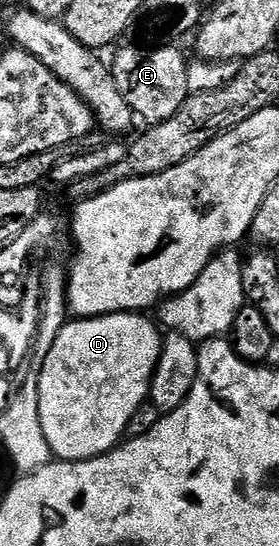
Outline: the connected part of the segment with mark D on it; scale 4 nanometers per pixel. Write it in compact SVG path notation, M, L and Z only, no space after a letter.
M123 312L102 314L99 318L79 318L67 321L56 336L44 360L38 385L40 428L44 428L44 440L48 440L55 459L83 462L108 453L123 441L132 412L150 397L150 381L162 351L163 335L158 334L155 319L146 317L150 316L142 312Z

